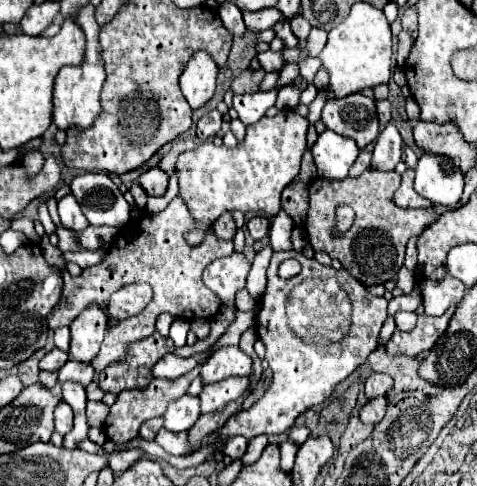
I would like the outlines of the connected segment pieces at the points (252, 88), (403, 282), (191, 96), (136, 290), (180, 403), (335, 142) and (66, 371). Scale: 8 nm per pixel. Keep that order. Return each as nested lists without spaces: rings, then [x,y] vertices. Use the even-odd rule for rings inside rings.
[[[246,68],[240,72],[240,76],[236,76],[230,84],[230,90],[234,94],[250,94],[250,92],[258,92],[258,84],[262,82],[264,78],[264,70],[258,68],[258,70],[252,70],[252,68]]]
[[[406,267],[400,268],[395,276],[396,286],[401,288],[404,294],[410,294],[413,290],[415,276]],[[397,278],[397,281],[396,281]]]
[[[196,52],[190,58],[190,62],[186,64],[180,76],[180,88],[188,104],[192,106],[192,110],[202,108],[214,96],[216,74],[218,74],[218,68],[208,54]]]
[[[128,284],[112,294],[108,300],[108,316],[112,316],[112,326],[124,318],[140,314],[152,300],[152,288],[148,284]]]
[[[184,394],[182,398],[170,402],[166,414],[164,414],[164,428],[172,430],[172,432],[182,432],[182,430],[190,430],[198,416],[200,416],[200,400],[196,396],[188,396]]]
[[[326,130],[318,136],[318,142],[312,146],[312,156],[318,168],[318,176],[330,180],[344,180],[348,170],[356,162],[360,150],[350,138],[342,138],[332,130]]]
[[[68,360],[64,364],[64,368],[58,370],[60,374],[60,384],[66,382],[66,380],[72,380],[72,382],[80,382],[82,386],[88,386],[96,374],[92,362],[76,362],[76,360]]]

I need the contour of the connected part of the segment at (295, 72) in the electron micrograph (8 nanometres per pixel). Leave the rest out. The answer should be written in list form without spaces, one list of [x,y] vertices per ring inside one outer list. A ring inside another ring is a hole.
[[[296,63],[286,64],[280,71],[279,79],[276,83],[278,88],[282,88],[293,81],[299,76],[299,67]]]

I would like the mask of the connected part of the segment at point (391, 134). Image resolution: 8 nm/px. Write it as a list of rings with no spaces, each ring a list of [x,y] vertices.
[[[388,124],[374,144],[372,168],[390,172],[400,162],[400,156],[402,156],[402,138],[400,138],[396,126]]]

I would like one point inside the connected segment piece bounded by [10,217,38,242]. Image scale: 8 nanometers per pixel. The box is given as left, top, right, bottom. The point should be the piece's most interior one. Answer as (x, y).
(26, 226)

